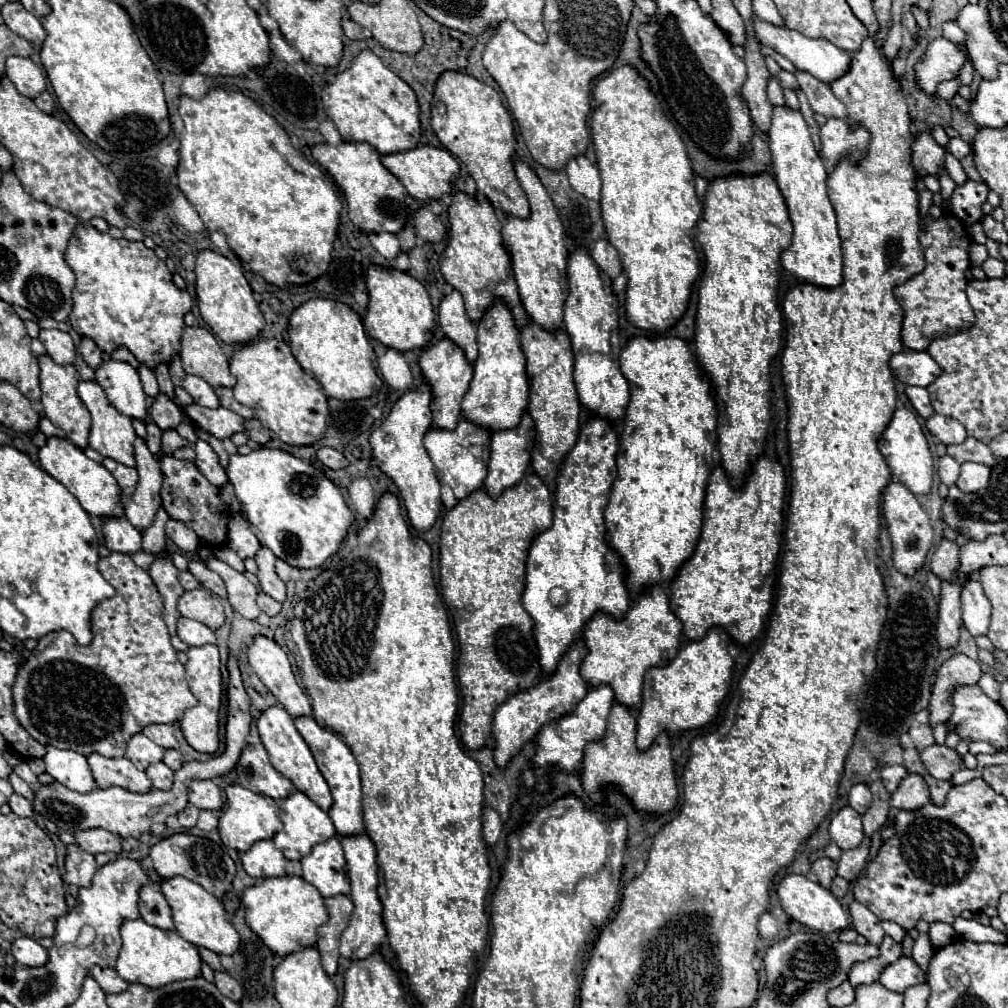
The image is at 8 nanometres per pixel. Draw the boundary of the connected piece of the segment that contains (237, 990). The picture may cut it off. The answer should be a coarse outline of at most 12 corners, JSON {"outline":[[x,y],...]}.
{"outline":[[217,971],[215,985],[225,997],[241,1001],[243,989],[229,973]]}

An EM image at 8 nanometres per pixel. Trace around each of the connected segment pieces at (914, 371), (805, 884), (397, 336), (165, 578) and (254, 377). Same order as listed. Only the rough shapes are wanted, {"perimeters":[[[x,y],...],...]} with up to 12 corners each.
{"perimeters":[[[901,351],[889,367],[901,383],[927,387],[941,367],[927,351]],[[803,875],[777,887],[783,911],[813,931],[849,927],[829,889]],[[371,265],[363,325],[397,351],[431,341],[435,313],[415,277]],[[169,551],[157,553],[149,575],[163,595],[163,619],[177,635],[183,589]],[[285,341],[231,357],[235,399],[283,443],[323,439],[328,398]]]}

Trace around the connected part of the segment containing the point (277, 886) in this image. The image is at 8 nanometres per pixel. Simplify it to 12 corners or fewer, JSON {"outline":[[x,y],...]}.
{"outline":[[301,877],[245,889],[245,921],[279,957],[317,943],[325,901]]}

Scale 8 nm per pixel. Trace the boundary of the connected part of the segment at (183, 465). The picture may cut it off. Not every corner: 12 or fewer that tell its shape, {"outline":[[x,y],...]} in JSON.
{"outline":[[161,459],[163,507],[207,547],[227,541],[229,511],[193,461]]}

